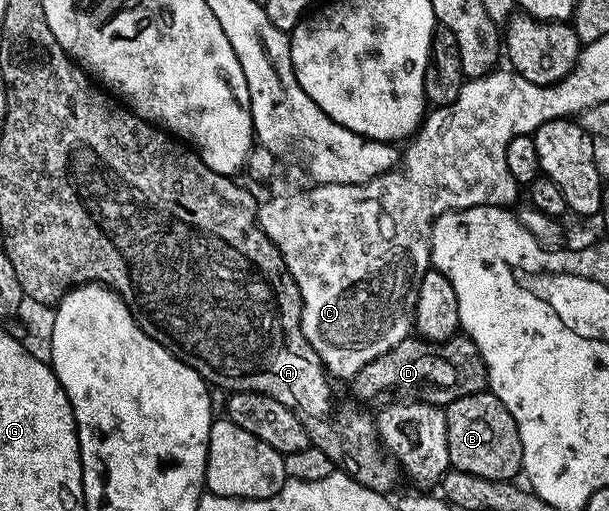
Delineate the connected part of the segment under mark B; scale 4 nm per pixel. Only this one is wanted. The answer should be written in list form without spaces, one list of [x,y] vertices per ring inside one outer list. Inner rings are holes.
[[[490,390],[473,393],[448,403],[447,440],[449,461],[457,471],[464,471],[473,477],[485,477],[489,481],[511,481],[523,470],[523,446],[517,429],[517,421],[501,405],[501,401]]]

